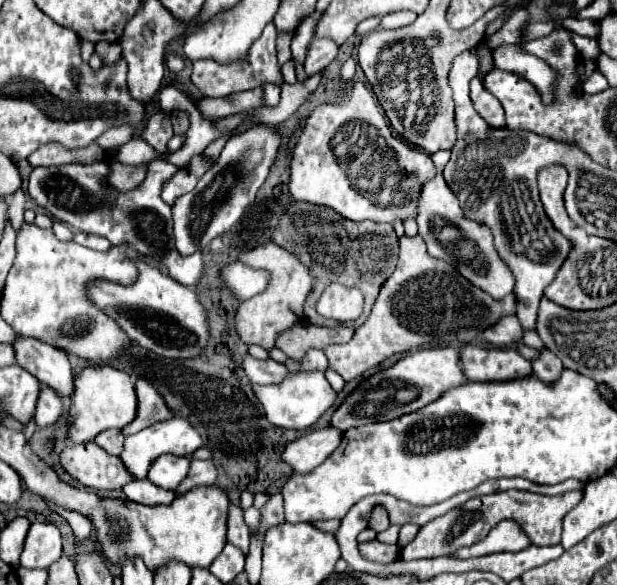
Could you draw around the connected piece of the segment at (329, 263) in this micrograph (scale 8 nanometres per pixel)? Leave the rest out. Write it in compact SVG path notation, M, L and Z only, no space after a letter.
M292 203L288 207L288 211L282 215L274 231L274 243L294 253L312 271L314 289L306 301L306 317L310 323L326 325L326 327L334 327L338 323L318 315L316 301L320 299L322 291L332 281L342 283L346 287L356 287L362 291L366 299L364 313L362 317L352 321L352 327L360 327L368 319L382 283L394 273L396 261L398 261L398 237L392 225L382 225L382 223L372 223L372 221L354 223L328 207L320 207L312 203Z

